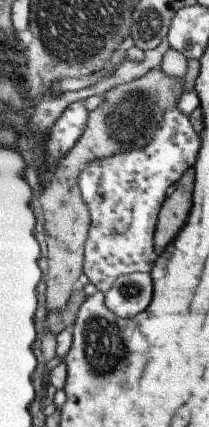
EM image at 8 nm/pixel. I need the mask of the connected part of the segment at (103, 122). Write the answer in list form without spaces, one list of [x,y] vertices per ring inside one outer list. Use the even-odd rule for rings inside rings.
[[[161,68],[149,69],[143,76],[127,82],[125,84],[117,84],[113,88],[109,88],[103,96],[103,102],[94,110],[87,112],[85,128],[81,136],[75,141],[69,152],[57,162],[53,170],[53,176],[49,183],[41,188],[41,196],[39,196],[39,208],[43,213],[43,228],[45,230],[45,244],[47,246],[47,276],[45,276],[45,308],[48,312],[61,310],[67,299],[78,286],[77,278],[82,273],[83,247],[87,240],[89,216],[87,206],[81,198],[79,186],[77,186],[77,176],[79,172],[93,164],[95,160],[103,160],[108,156],[113,156],[117,152],[129,152],[129,150],[137,150],[143,148],[155,130],[155,124],[161,120],[165,110],[175,108],[180,96],[187,94],[184,89],[184,78],[176,76],[167,76],[161,71]]]

